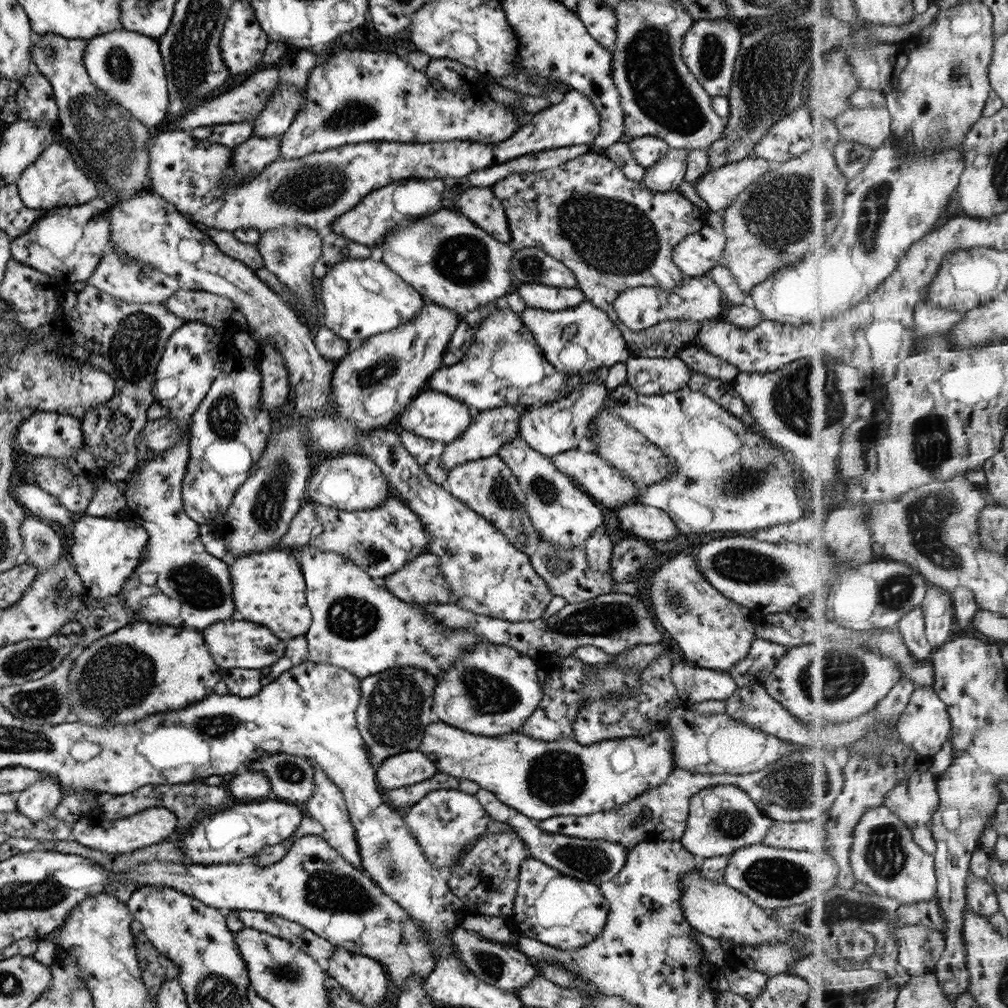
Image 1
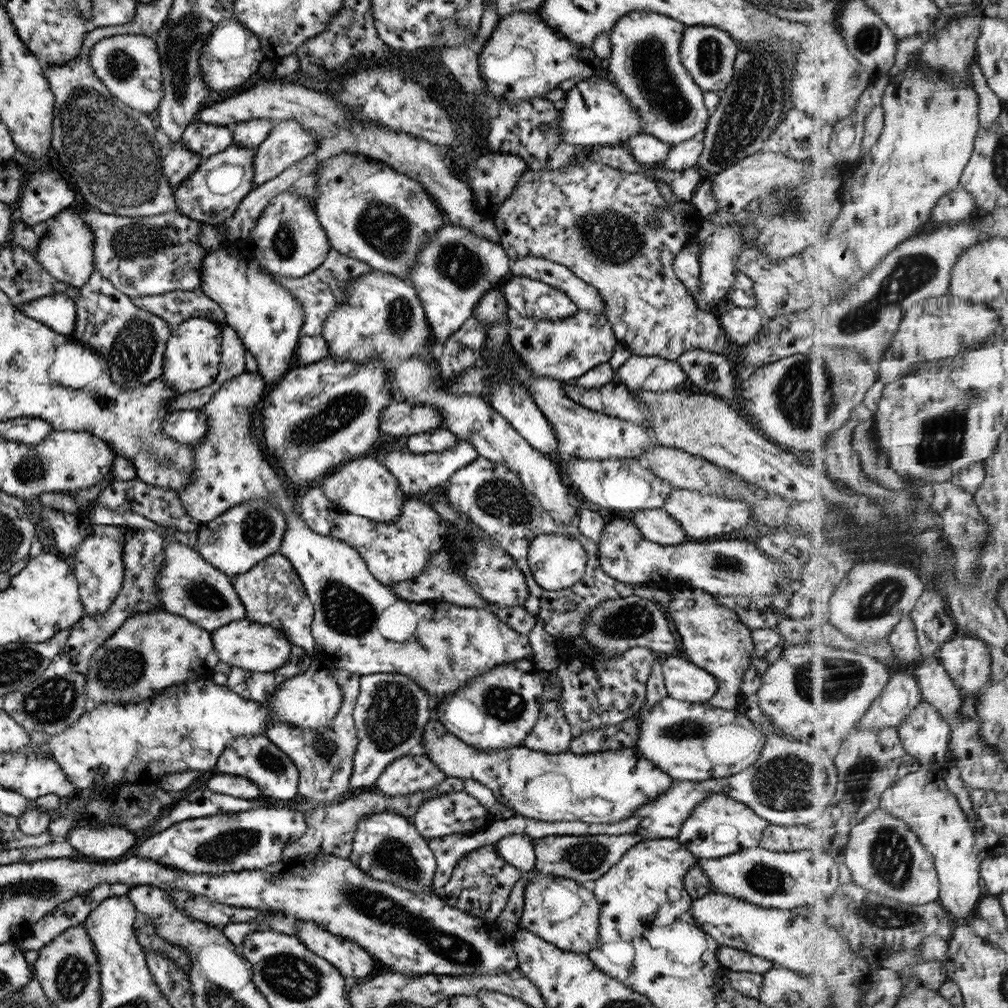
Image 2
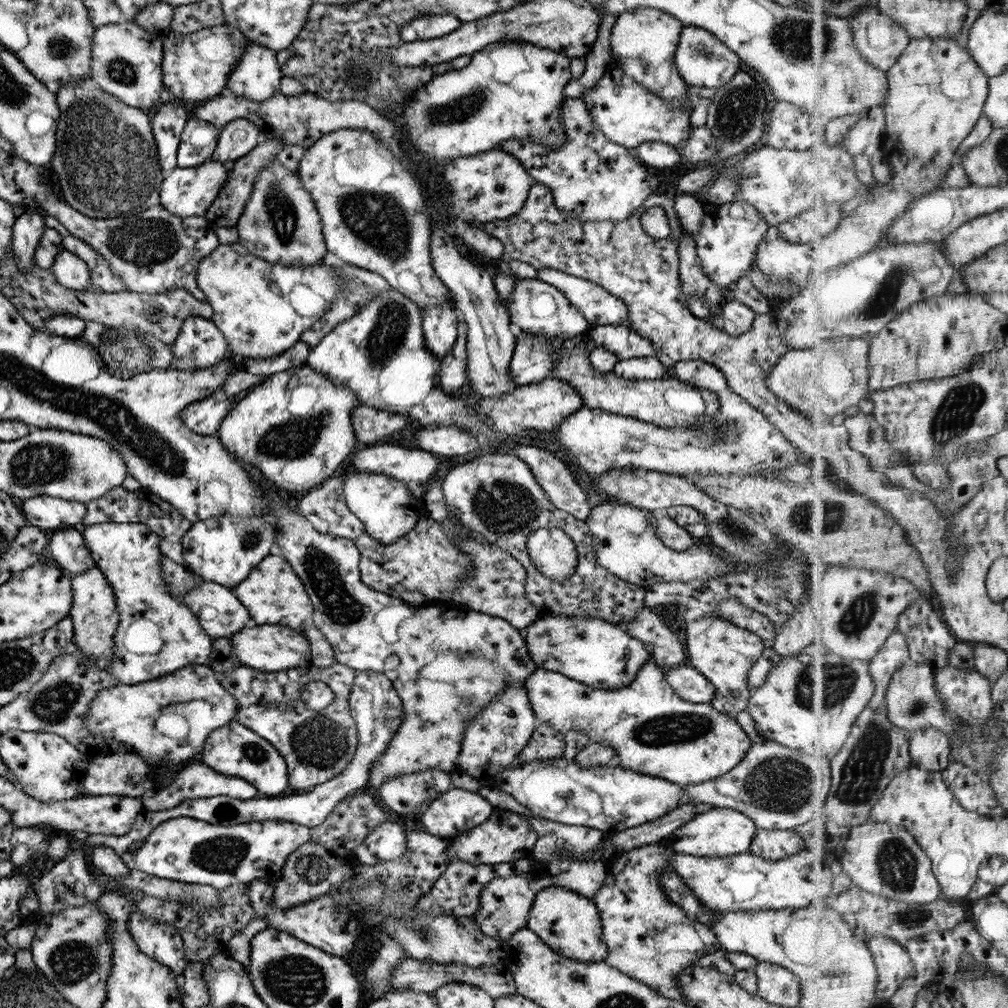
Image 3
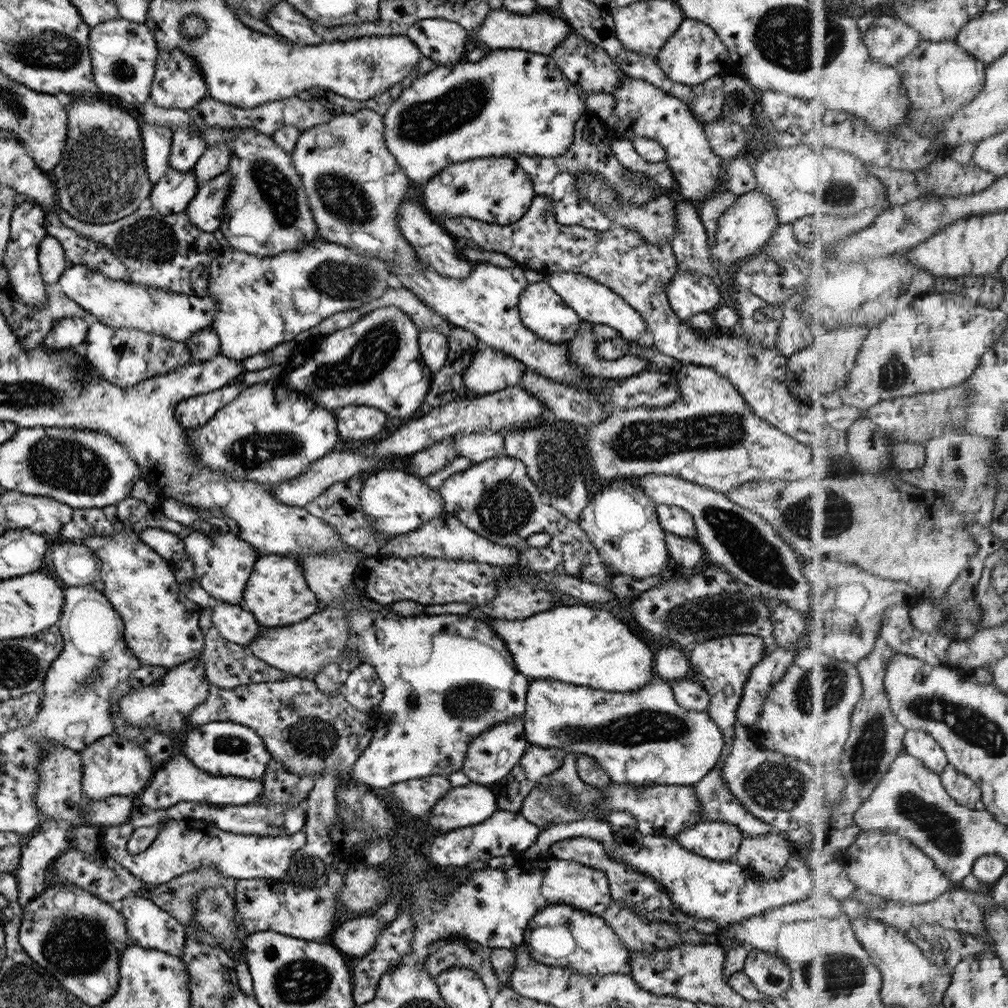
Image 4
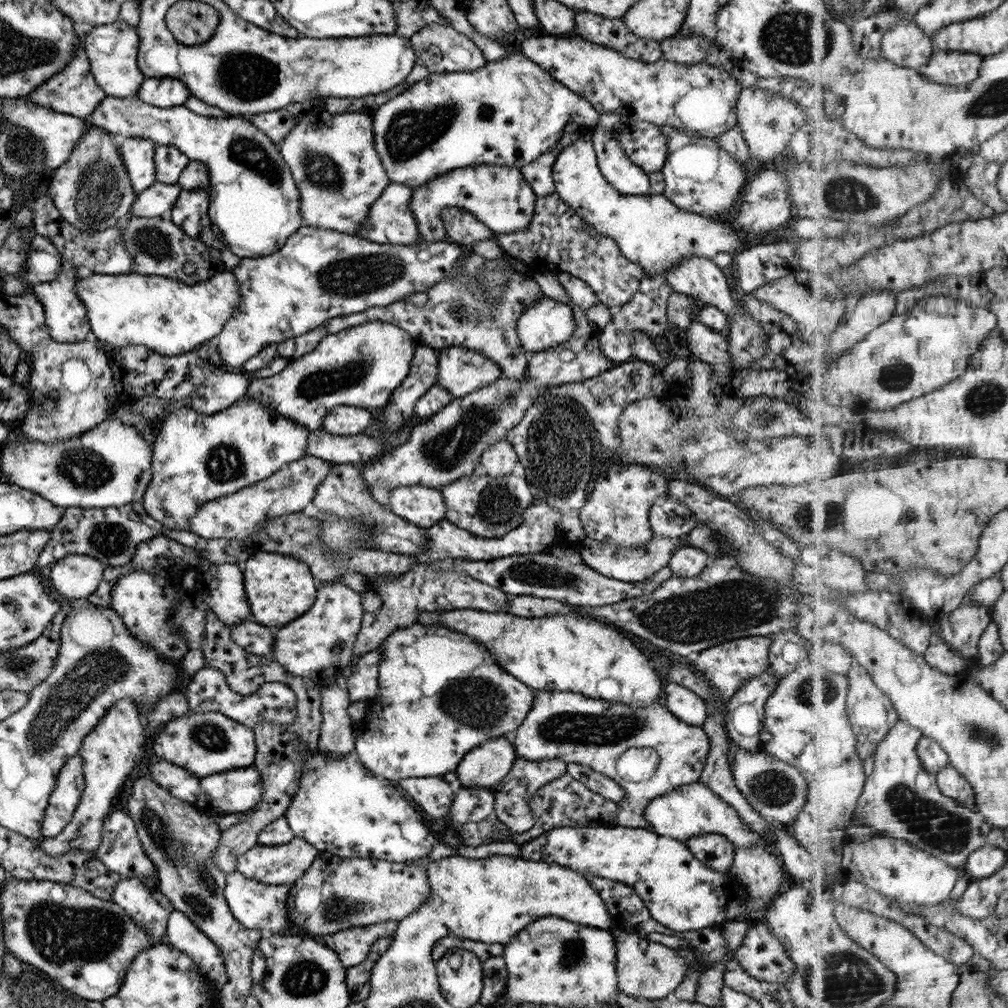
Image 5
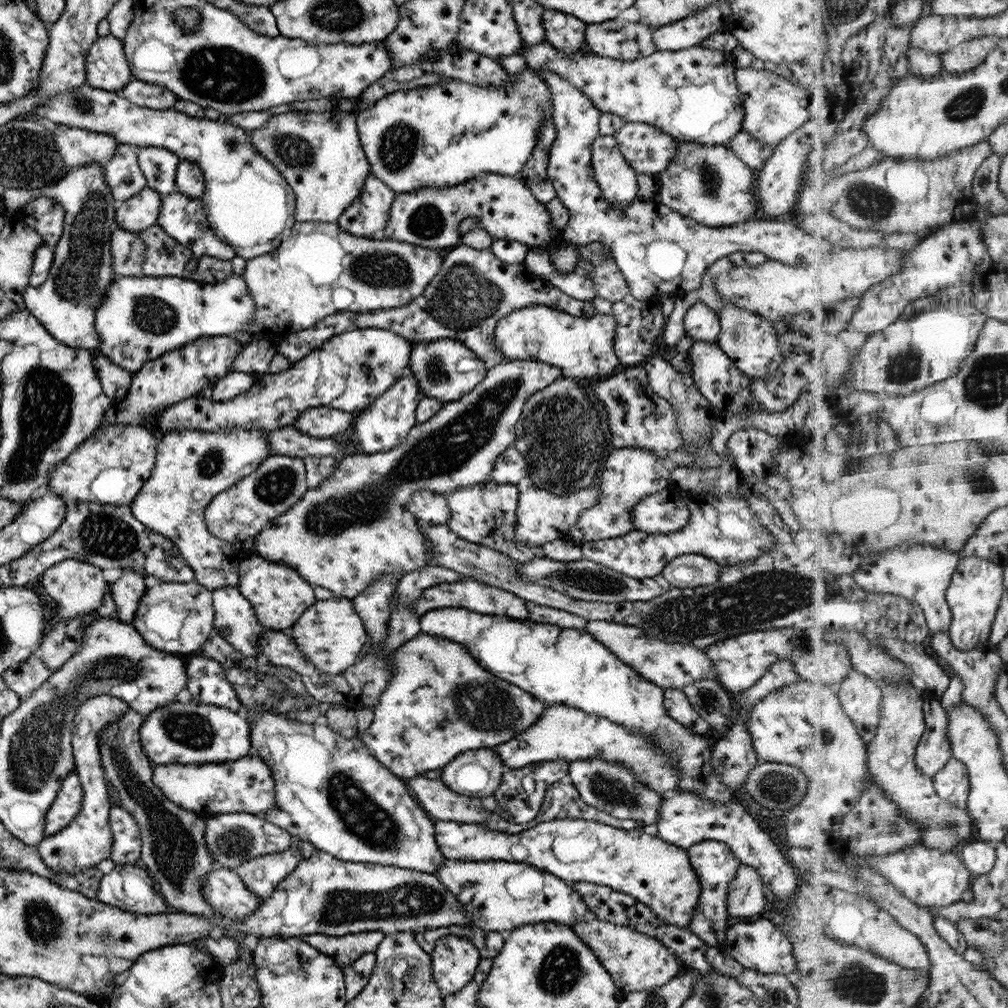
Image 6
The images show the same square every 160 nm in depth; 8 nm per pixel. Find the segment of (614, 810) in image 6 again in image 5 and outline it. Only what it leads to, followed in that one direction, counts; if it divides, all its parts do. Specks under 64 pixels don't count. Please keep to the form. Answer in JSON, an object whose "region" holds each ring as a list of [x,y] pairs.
{"region":[[[566,763],[566,774],[611,802],[617,804],[624,800],[624,791],[612,778],[595,772],[585,765]]]}

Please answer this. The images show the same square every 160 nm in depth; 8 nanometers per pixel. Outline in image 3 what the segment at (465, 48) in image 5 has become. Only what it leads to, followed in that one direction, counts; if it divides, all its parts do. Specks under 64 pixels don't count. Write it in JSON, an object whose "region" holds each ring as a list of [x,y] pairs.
{"region":[[[450,14],[418,16],[402,26],[399,43],[436,39],[456,31],[461,23]]]}

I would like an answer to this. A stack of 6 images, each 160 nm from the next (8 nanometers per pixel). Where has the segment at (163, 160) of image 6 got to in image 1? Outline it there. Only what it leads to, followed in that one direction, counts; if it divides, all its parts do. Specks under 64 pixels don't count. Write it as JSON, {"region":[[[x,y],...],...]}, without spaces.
{"region":[[[237,122],[207,126],[205,128],[195,127],[190,130],[191,136],[197,140],[207,140],[215,144],[222,144],[227,148],[241,144],[252,136],[252,123]]]}

